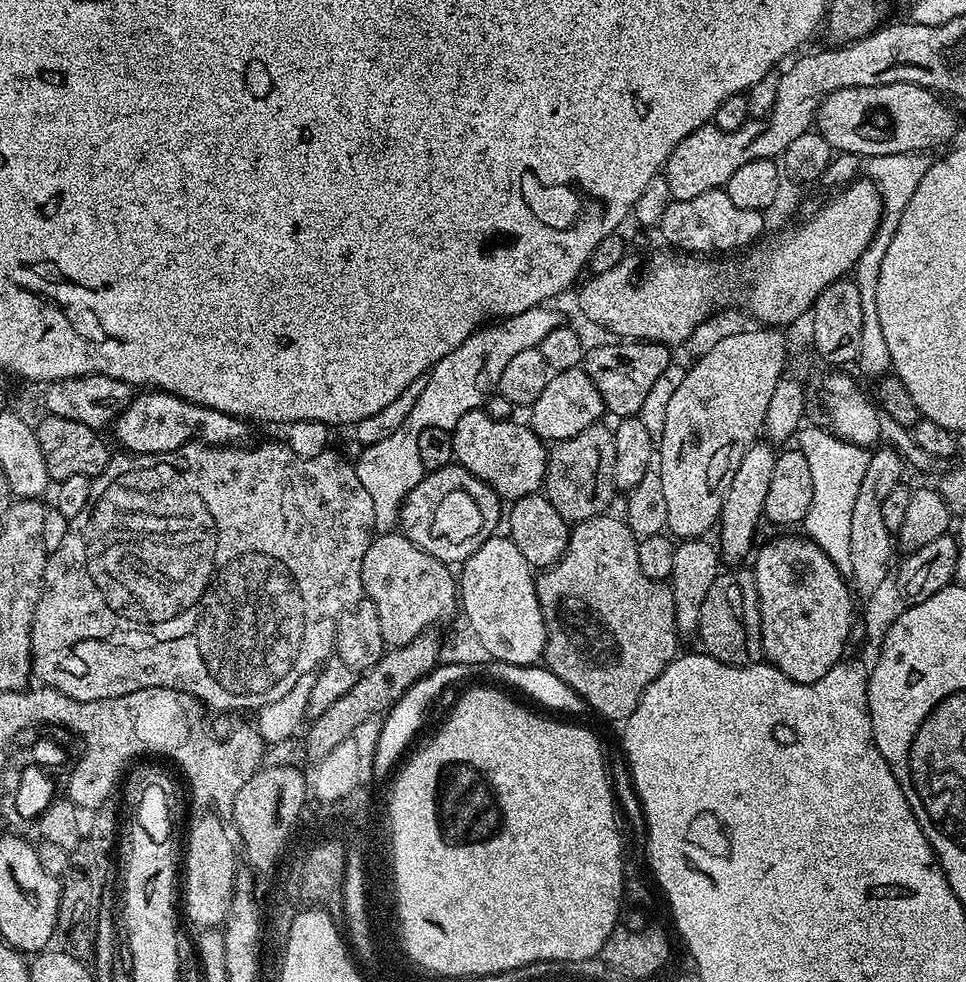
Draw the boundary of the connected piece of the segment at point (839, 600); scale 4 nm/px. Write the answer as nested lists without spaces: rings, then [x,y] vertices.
[[[800,536],[780,538],[770,544],[761,543],[760,553],[759,548],[755,553],[756,564],[751,565],[751,570],[758,590],[763,659],[782,674],[786,674],[786,678],[799,684],[809,684],[818,682],[818,678],[822,678],[822,674],[826,674],[826,670],[833,668],[845,655],[844,647],[850,644],[850,633],[854,627],[854,596],[850,591],[849,581],[834,566],[834,562],[826,558],[826,554],[813,540]]]

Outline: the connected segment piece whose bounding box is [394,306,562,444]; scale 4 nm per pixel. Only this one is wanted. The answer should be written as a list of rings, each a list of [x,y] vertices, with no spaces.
[[[541,306],[477,328],[470,338],[466,338],[466,342],[462,342],[462,346],[450,350],[450,354],[446,354],[446,358],[439,360],[427,373],[426,390],[418,394],[418,402],[414,402],[414,410],[410,410],[406,418],[408,428],[398,426],[398,430],[394,430],[396,440],[400,440],[400,444],[404,444],[404,440],[412,440],[408,432],[416,432],[416,428],[442,427],[451,430],[456,427],[462,414],[475,408],[483,409],[488,397],[499,389],[506,362],[522,350],[539,348],[542,338],[546,338],[550,330],[561,327],[561,324],[559,314],[552,306]]]

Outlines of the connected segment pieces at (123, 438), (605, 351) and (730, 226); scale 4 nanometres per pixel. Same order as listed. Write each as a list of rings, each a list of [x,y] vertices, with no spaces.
[[[144,390],[141,393],[141,396],[140,393],[133,395],[132,401],[114,421],[116,440],[124,447],[121,449],[129,453],[178,452],[184,445],[193,443],[197,437],[205,444],[221,446],[240,446],[247,441],[244,440],[250,428],[247,420],[191,404],[169,392]]]
[[[625,339],[623,342],[612,342],[616,344],[600,344],[597,348],[589,347],[584,354],[582,365],[584,372],[598,386],[598,394],[602,394],[602,402],[609,413],[613,412],[616,418],[637,415],[646,399],[646,394],[654,387],[654,382],[661,378],[662,372],[673,363],[674,357],[671,356],[669,345],[659,342],[641,342],[639,340]]]
[[[715,188],[706,194],[698,194],[698,198],[672,200],[671,204],[666,206],[666,212],[662,214],[658,232],[660,232],[661,238],[668,243],[665,245],[669,249],[689,254],[724,254],[720,252],[732,252],[735,248],[744,250],[749,246],[755,245],[765,235],[764,218],[766,218],[764,212],[742,210],[742,206],[734,206],[734,202],[730,202],[730,198],[724,188]]]

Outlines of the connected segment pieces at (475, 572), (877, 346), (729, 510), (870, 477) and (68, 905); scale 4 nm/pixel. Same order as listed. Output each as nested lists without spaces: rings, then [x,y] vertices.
[[[507,535],[489,536],[458,572],[458,600],[467,627],[478,634],[493,661],[532,666],[543,657],[546,626],[536,593],[534,569],[522,558],[518,546]]]
[[[907,152],[906,154],[882,154],[869,156],[866,160],[867,175],[876,184],[882,202],[882,215],[878,222],[878,230],[858,258],[854,269],[854,279],[858,286],[858,294],[862,298],[862,346],[858,357],[858,365],[872,378],[879,378],[891,369],[890,349],[886,347],[886,338],[882,335],[882,322],[878,322],[878,274],[882,274],[882,258],[886,258],[886,246],[890,246],[894,234],[898,230],[898,222],[902,222],[902,214],[906,214],[906,205],[914,198],[914,190],[918,190],[918,182],[922,182],[926,174],[929,157],[923,152]]]
[[[768,442],[751,444],[746,450],[746,454],[742,454],[742,463],[739,464],[733,480],[730,481],[730,490],[726,490],[724,495],[718,521],[718,533],[720,532],[718,552],[725,561],[727,559],[736,560],[732,562],[743,561],[740,559],[748,551],[751,553],[757,543],[756,527],[762,524],[764,507],[766,506],[766,490],[770,490],[770,477],[774,475],[774,462],[777,455],[777,449]]]
[[[887,444],[881,446],[882,448],[869,455],[865,477],[862,478],[857,497],[854,498],[853,516],[850,518],[850,563],[853,564],[850,580],[855,593],[862,598],[872,594],[890,576],[894,538],[886,530],[886,522],[882,519],[882,503],[896,485],[903,481],[902,474],[906,471],[901,455]]]
[[[108,828],[104,836],[98,836],[95,840],[85,839],[72,852],[68,853],[68,870],[62,877],[60,889],[60,909],[56,919],[55,939],[60,940],[59,947],[69,952],[74,958],[88,962],[95,954],[95,936],[93,927],[96,925],[100,908],[100,896],[103,887],[110,883],[108,877],[108,851],[112,843],[118,840],[118,832]]]

